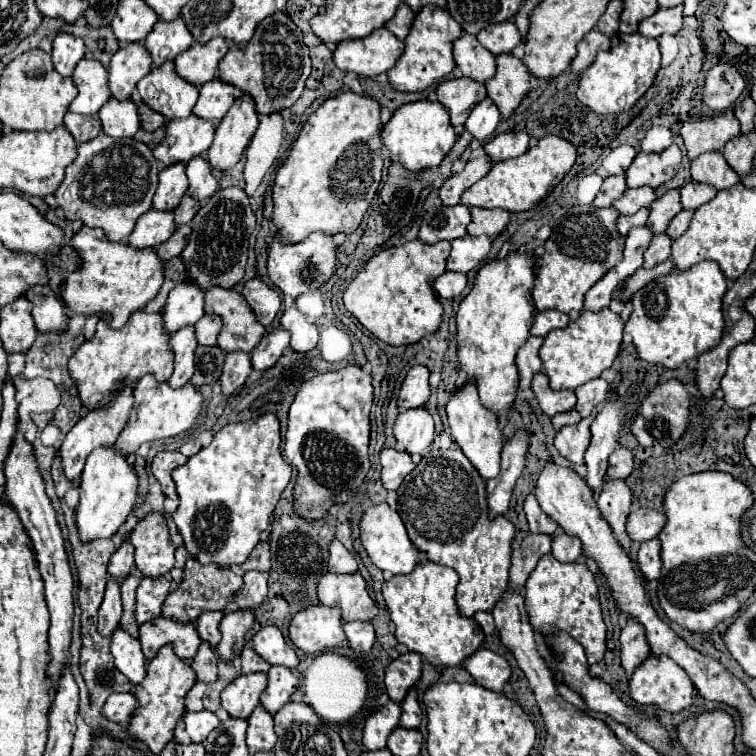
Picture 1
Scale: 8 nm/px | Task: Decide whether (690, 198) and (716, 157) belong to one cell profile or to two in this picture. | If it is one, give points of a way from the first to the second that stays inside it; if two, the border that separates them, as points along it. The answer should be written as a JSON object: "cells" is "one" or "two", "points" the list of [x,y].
{"cells":"two","points":[[692,181],[698,183],[711,184],[711,186],[714,186],[718,191]]}

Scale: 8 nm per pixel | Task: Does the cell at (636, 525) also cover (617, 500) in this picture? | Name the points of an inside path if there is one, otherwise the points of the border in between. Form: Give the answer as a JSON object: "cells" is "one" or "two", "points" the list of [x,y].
{"cells":"two","points":[[632,511],[629,514],[629,517],[627,518],[625,528],[627,534],[629,535],[629,538],[632,540],[632,543],[634,545]]}

